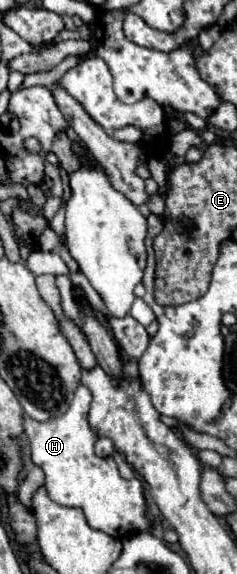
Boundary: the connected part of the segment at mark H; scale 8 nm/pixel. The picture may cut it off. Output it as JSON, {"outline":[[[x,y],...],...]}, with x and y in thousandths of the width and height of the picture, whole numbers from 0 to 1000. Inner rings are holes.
{"outline":[[[333,672],[274,721],[198,735],[105,728],[97,749],[122,767],[139,808],[156,808],[190,822],[190,850],[215,871],[266,882],[342,885],[384,920],[426,923],[494,941],[527,941],[536,934],[561,934],[570,927],[629,923],[629,913],[612,902],[603,843],[578,833],[561,836],[511,833],[477,798],[401,794],[392,774],[409,760],[401,753],[384,753],[367,739],[376,704],[384,704],[384,683]]]}

